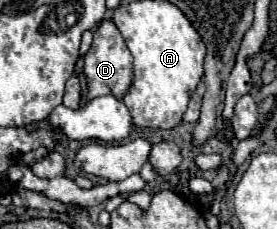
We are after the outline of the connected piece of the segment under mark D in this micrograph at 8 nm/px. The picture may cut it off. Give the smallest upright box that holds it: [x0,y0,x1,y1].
[83,20,133,100]

